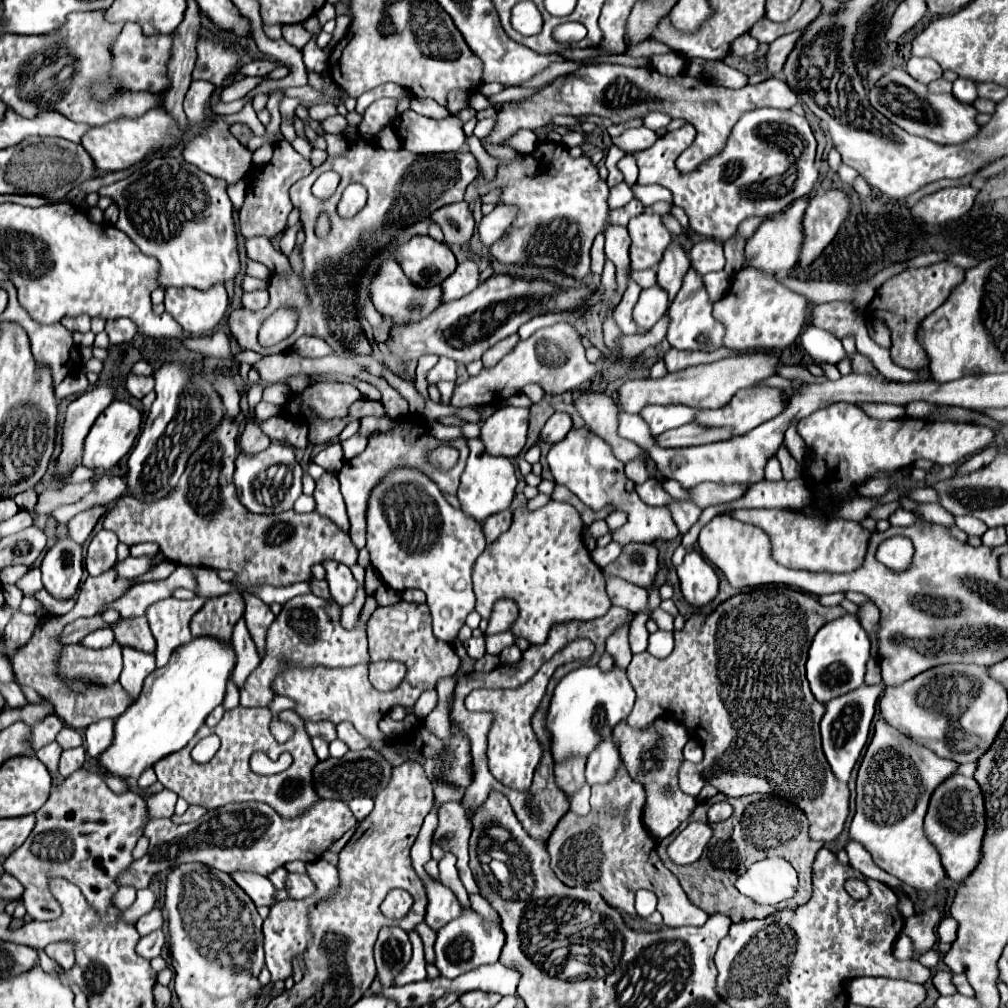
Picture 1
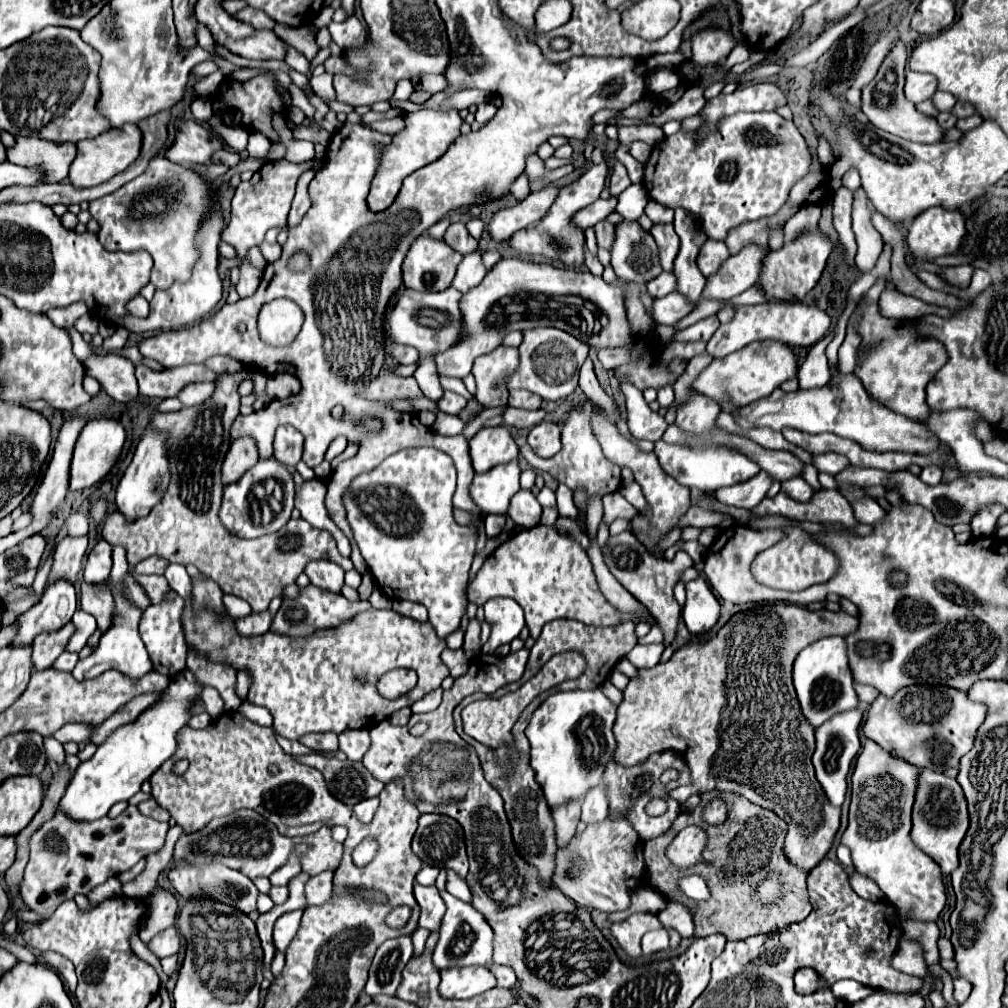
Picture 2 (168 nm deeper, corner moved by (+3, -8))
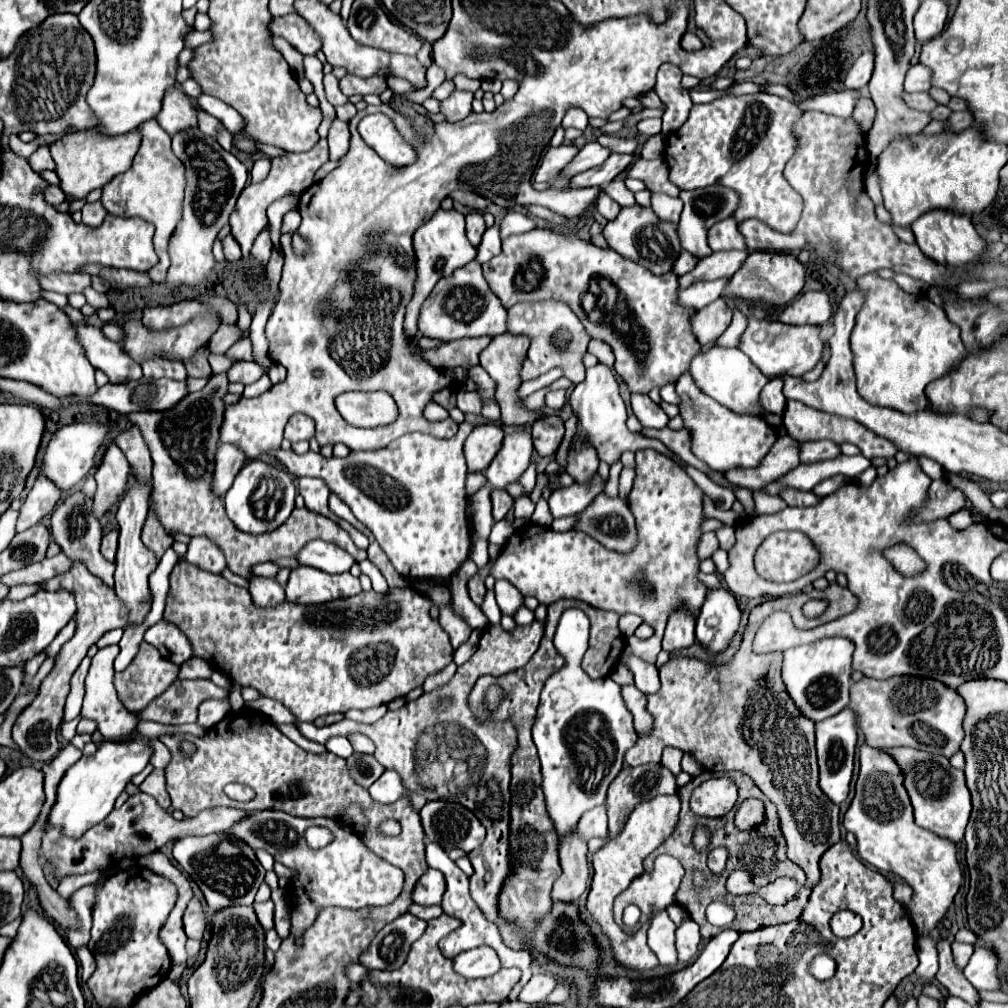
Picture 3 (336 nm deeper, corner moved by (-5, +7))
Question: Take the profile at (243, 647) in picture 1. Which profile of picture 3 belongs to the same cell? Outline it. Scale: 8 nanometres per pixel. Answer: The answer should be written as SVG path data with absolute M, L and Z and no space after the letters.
M257 576L255 580L251 580L249 592L251 592L255 606L259 608L273 608L285 600L283 586L279 586L275 580L269 580L269 578Z

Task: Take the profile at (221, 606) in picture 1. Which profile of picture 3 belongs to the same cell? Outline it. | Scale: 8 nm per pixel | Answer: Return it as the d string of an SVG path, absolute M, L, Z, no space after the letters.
M205 536L191 538L185 560L189 564L193 564L201 570L213 572L213 574L221 574L227 568L223 554L219 554L219 548L215 548L215 544L211 544L211 540L205 540Z

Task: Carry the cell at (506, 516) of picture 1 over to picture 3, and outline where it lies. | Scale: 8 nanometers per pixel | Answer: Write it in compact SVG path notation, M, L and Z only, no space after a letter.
M491 492L491 500L493 500L493 520L499 522L505 518L505 514L513 508L513 498L507 492Z

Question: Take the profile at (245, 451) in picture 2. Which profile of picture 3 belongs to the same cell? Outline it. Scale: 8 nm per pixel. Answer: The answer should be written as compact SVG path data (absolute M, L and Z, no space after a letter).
M221 444L215 454L215 492L225 494L245 462L247 456L237 448L237 444Z

